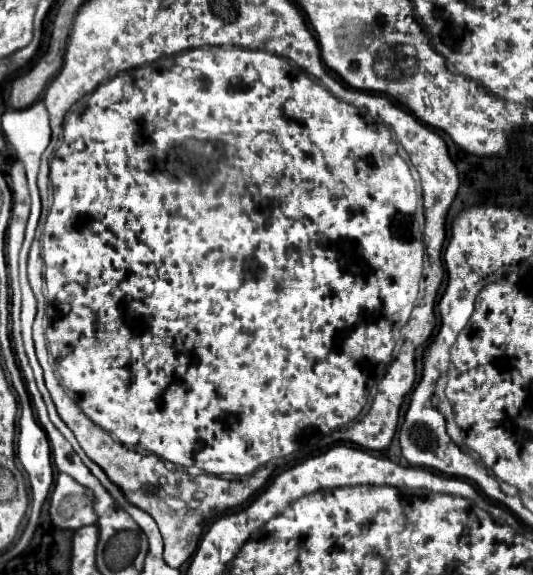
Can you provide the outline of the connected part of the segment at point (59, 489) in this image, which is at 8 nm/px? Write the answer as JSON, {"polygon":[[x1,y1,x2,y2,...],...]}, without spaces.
{"polygon":[[67,474,57,476,49,504,51,520,61,530,79,530,97,522,93,518,93,494]]}

